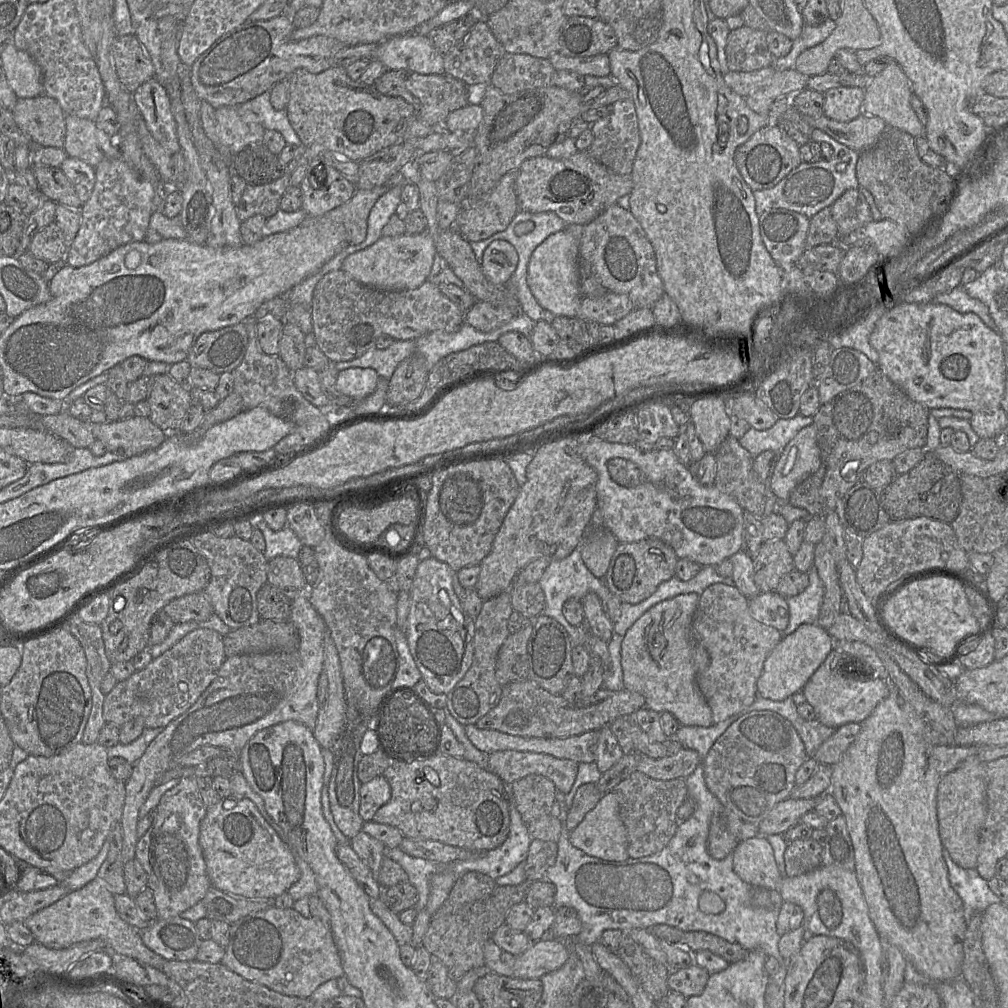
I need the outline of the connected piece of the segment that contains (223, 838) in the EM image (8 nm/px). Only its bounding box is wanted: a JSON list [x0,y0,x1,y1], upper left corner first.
[199,794,300,899]

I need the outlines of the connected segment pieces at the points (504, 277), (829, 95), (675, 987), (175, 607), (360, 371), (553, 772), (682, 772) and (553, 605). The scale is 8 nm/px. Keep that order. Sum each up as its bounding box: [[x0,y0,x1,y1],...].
[[480,240,519,285],[823,86,864,122],[667,964,710,998],[163,591,214,623],[335,367,378,400],[488,750,578,794],[634,748,703,780],[539,546,610,647]]

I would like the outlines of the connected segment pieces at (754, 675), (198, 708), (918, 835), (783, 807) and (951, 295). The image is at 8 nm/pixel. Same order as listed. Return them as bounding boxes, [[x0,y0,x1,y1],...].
[[693,584,782,724],[121,589,326,863],[830,685,966,982],[758,798,818,835],[932,286,998,332]]

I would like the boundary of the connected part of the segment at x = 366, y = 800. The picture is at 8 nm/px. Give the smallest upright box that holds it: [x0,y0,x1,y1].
[359,776,391,822]

